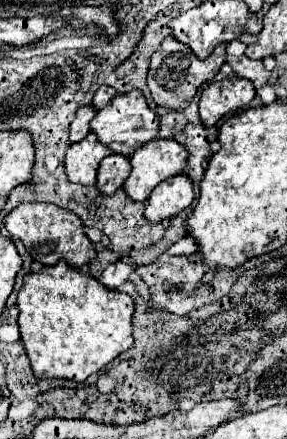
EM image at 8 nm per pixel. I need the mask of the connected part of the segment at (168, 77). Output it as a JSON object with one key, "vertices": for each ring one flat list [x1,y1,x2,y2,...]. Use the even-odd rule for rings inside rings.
{"vertices":[[173,36,165,38,159,46,159,50,151,56,149,72,147,72,147,86,153,96,153,102,157,106,165,106,169,110,185,110,189,102,193,100,199,86,213,80,213,76,219,72,221,64,225,62,225,44,217,46,213,54,205,60,199,60,191,50,187,50,185,44,177,42]]}

